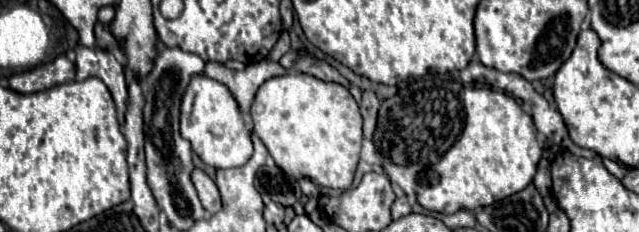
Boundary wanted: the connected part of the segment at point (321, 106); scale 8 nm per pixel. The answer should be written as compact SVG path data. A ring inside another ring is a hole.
M285 73L273 77L259 87L255 101L251 105L251 117L253 117L253 133L265 143L269 155L285 173L289 173L289 177L293 179L305 177L315 185L331 189L351 187L361 153L363 119L359 113L359 105L343 85L325 83L307 73Z

